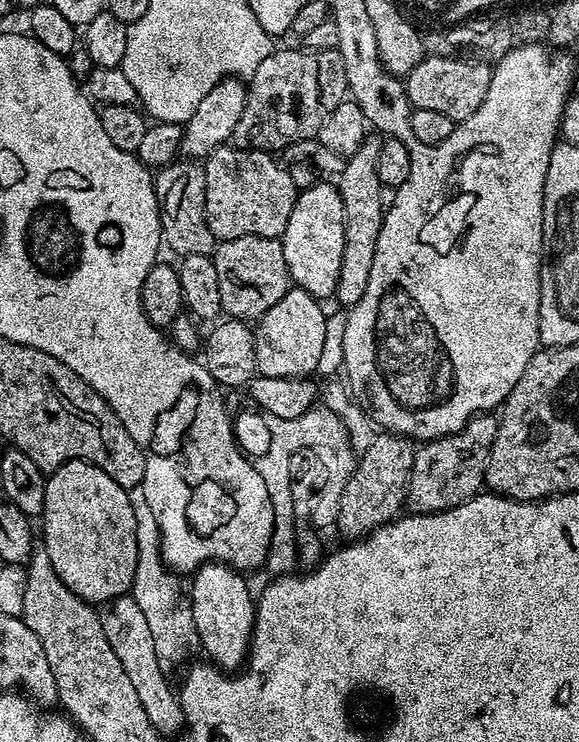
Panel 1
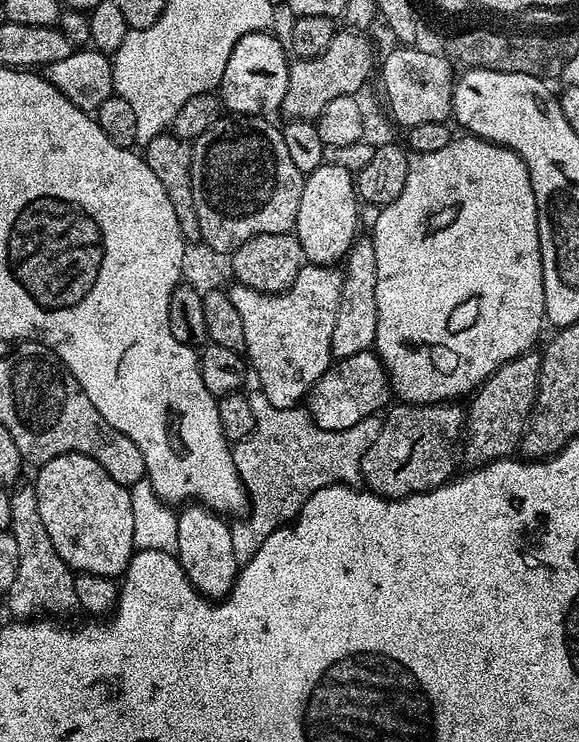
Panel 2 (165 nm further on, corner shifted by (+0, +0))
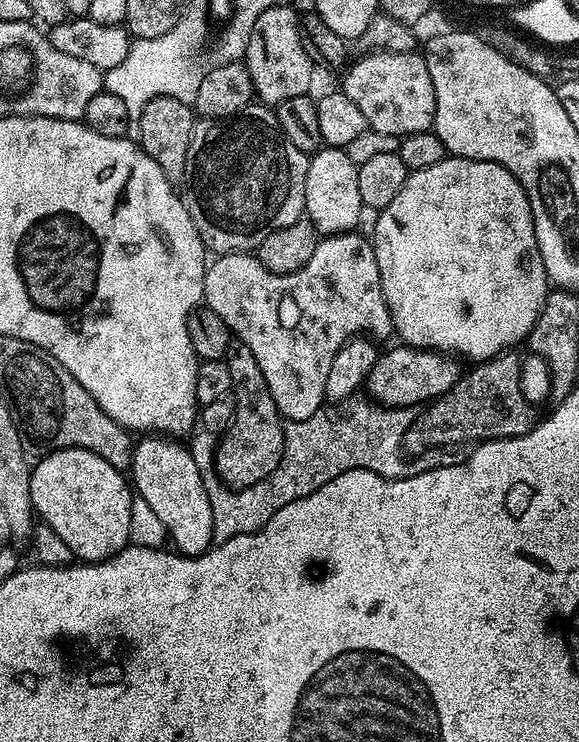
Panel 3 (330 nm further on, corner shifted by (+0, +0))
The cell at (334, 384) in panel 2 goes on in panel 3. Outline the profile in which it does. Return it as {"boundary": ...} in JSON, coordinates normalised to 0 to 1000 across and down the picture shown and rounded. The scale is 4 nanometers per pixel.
{"boundary":[[[689,466],[649,481],[632,516],[632,528],[651,544],[667,550],[712,550],[751,540],[775,528],[794,513],[796,487],[779,477],[748,474],[743,469]]]}

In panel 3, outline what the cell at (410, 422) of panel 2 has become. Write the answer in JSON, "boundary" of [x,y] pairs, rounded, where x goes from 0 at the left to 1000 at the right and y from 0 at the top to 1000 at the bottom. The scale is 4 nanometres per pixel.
{"boundary":[[[879,472],[876,474],[864,476],[862,480],[850,480],[845,485],[831,485],[820,493],[810,495],[815,496],[796,505],[794,513],[788,516],[781,524],[770,531],[763,531],[751,540],[741,543],[737,549],[731,551],[732,557],[724,557],[724,561],[718,565],[713,565],[712,571],[708,573],[703,586],[701,586],[701,598],[703,602],[712,602],[715,608],[725,609],[731,604],[750,604],[763,598],[791,598],[798,593],[815,593],[813,596],[834,596],[839,593],[865,593],[876,588],[900,588],[914,582],[921,574],[929,570],[929,559],[926,561],[926,550],[917,544],[915,540],[905,535],[905,523],[898,519],[898,480],[891,476],[891,472]]]}

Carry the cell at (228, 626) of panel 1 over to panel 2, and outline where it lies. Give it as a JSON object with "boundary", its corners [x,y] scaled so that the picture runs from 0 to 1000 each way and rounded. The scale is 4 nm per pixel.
{"boundary":[[[318,682],[307,694],[307,736],[301,745],[309,755],[321,779],[332,788],[371,811],[389,807],[404,790],[411,761],[404,752],[404,730],[397,730],[401,718],[396,702],[351,682]]]}

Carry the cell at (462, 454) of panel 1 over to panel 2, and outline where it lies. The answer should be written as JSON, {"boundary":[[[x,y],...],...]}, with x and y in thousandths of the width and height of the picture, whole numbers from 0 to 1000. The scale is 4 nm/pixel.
{"boundary":[[[931,473],[905,474],[895,482],[864,491],[860,499],[853,499],[853,504],[846,504],[843,511],[822,524],[813,535],[813,539],[817,538],[815,546],[807,546],[805,550],[801,586],[798,589],[798,609],[801,604],[801,615],[810,620],[810,627],[834,628],[850,620],[869,620],[883,616],[896,605],[905,573],[914,558],[919,557],[919,549],[926,540],[929,509],[933,508],[933,482],[934,476]]]}

